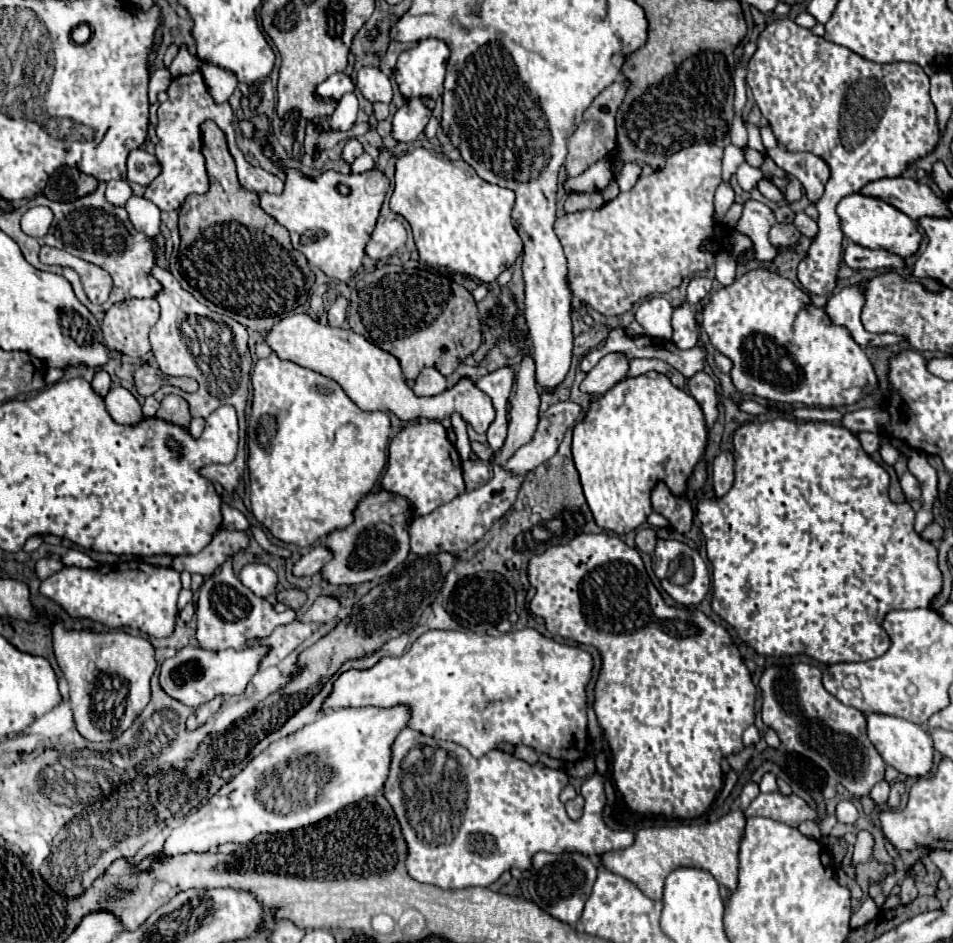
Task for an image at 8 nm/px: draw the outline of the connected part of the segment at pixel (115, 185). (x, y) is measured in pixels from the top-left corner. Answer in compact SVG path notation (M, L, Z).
M114 179L114 181L108 181L106 183L106 199L114 205L120 205L124 207L126 201L132 197L132 187L126 179Z

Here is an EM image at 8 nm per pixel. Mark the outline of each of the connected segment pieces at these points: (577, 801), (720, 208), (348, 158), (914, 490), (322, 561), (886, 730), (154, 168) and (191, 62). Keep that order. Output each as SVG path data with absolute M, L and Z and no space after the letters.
M576 795L574 799L566 801L566 812L571 819L579 819L582 815L584 807L584 797L582 795Z
M722 181L716 189L716 199L714 199L714 207L716 207L716 221L722 221L724 213L728 211L728 207L734 203L734 189L730 187L728 181Z
M350 139L348 143L346 143L346 147L344 147L344 151L342 151L342 159L346 161L346 163L352 163L356 157L360 157L364 153L364 147L362 147L362 143L358 141L358 139Z
M910 471L902 473L900 485L902 485L902 493L904 493L906 501L918 501L920 499L920 485L918 485L916 477Z
M320 543L318 547L310 549L308 553L304 553L298 563L294 565L294 575L314 575L320 573L322 565L326 565L326 561L330 561L330 549L326 549L324 543Z
M870 713L866 715L868 721L868 735L886 765L894 767L906 777L918 779L926 777L934 765L934 741L930 741L930 735L916 723L910 723L900 717L890 717L890 715L876 715Z
M134 149L128 155L128 181L130 183L138 183L142 187L150 185L150 181L154 181L160 175L162 167L156 159L156 155L146 153L144 149Z
M186 45L180 47L180 53L176 55L176 59L172 61L170 65L170 73L172 77L178 77L178 75L186 75L186 73L194 73L198 71L202 65L202 61L198 57L194 57Z

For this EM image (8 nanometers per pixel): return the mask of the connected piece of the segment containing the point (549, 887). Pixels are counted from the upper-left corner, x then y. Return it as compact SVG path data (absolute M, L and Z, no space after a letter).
M536 853L532 857L532 869L530 869L530 879L528 879L528 893L532 901L550 913L552 917L574 925L584 909L586 899L592 893L592 885L596 881L596 863L590 857L584 857L580 853Z

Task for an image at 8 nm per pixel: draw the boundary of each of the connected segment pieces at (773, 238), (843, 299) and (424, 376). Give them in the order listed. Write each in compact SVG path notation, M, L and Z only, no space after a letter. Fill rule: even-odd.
M776 223L772 227L772 231L770 231L770 243L774 247L788 247L788 249L792 249L796 245L798 237L800 237L800 233L798 233L798 229L794 225Z
M844 287L840 293L832 295L828 303L824 305L824 313L834 321L834 325L842 325L850 329L850 335L858 345L864 347L884 347L884 345L894 345L900 343L902 337L892 335L892 333L868 333L862 323L860 323L860 311L864 305L864 295L860 287Z
M422 369L422 373L418 375L416 379L416 385L414 385L414 393L416 395L438 395L446 389L446 377L442 373L438 373L438 369Z

